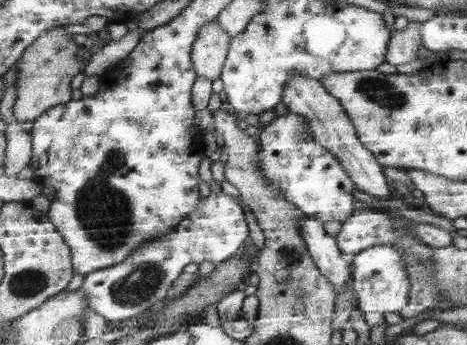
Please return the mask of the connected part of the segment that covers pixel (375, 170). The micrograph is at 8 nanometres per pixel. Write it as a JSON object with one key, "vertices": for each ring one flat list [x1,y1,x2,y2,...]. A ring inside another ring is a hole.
{"vertices":[[293,72,284,85,282,102,291,112,305,116,310,121,312,136,323,147,332,151,343,164,343,167,350,173,356,183,356,188,371,196,381,197,381,201,391,201,391,189,389,189,389,178,385,175,384,166,377,161,373,152,365,147,365,144,357,135,356,127,341,102,325,89,325,86,311,76,301,75]]}

